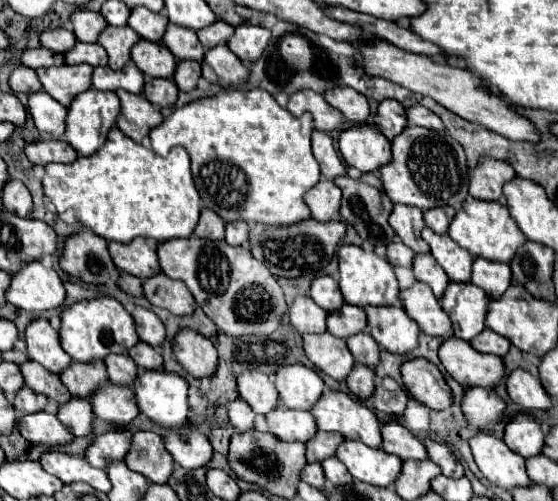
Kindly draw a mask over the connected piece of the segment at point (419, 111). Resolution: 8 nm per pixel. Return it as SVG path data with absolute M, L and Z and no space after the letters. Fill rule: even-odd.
M423 105L409 107L407 109L407 119L409 119L409 125L419 125L419 127L425 127L425 129L431 129L431 131L437 131L437 133L445 131L443 121Z

